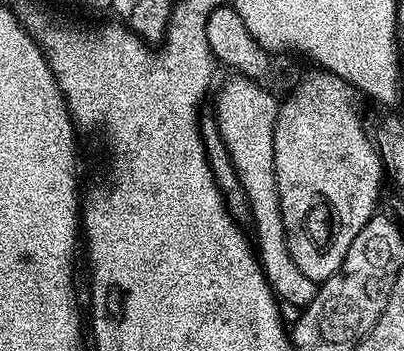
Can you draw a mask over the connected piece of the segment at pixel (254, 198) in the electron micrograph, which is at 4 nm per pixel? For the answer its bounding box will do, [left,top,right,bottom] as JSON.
[214,77,318,309]

